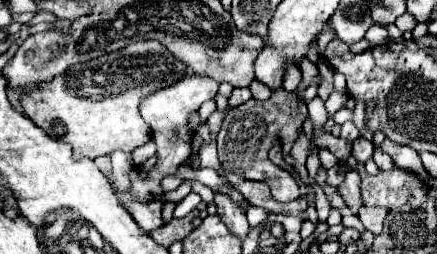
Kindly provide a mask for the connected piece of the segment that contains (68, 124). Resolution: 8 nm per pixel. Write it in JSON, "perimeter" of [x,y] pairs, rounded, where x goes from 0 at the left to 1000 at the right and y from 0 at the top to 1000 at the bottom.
{"perimeter":[[[318,161],[249,209],[245,248],[181,248],[121,319],[53,358],[43,406],[57,453],[121,547],[167,579],[172,626],[217,626],[259,594],[300,602],[346,547],[346,516],[318,453],[318,406],[350,358],[405,319],[405,232],[359,161]]]}

